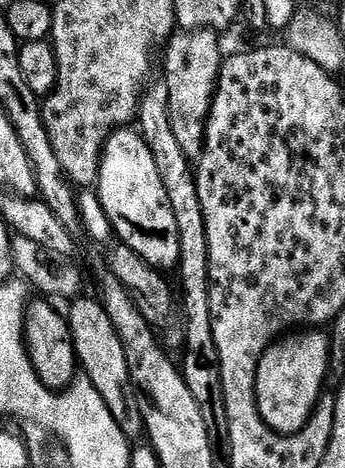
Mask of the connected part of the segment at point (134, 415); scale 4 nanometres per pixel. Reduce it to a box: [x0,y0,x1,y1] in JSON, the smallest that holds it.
[73,299,143,422]

